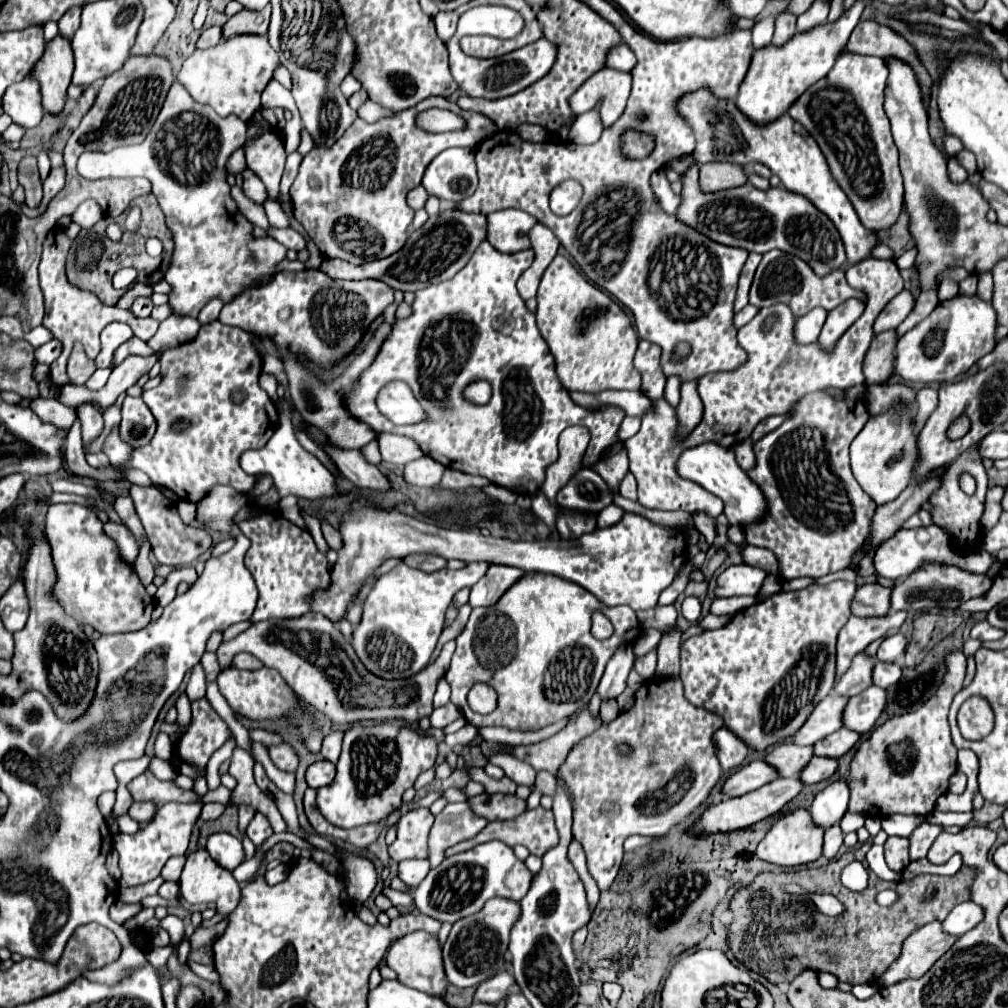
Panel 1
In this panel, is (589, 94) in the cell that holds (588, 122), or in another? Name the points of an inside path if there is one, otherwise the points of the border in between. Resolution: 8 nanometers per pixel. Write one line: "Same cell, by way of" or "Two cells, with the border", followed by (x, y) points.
Two cells, with the border (577, 115), (586, 113), (588, 111), (591, 111), (591, 109), (597, 107), (600, 111), (600, 120), (603, 121), (604, 130)

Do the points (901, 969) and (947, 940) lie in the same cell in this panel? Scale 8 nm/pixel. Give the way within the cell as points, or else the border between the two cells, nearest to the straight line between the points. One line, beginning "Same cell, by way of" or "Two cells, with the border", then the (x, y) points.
Same cell, by way of (903, 967), (932, 946)

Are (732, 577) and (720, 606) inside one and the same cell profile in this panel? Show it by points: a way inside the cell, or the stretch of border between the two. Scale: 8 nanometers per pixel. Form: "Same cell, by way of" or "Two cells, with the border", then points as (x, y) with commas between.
Two cells, with the border (717, 598), (728, 599), (744, 596), (758, 596)

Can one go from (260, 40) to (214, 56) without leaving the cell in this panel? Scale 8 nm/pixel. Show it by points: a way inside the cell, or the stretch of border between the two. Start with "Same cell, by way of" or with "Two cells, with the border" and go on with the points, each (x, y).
Same cell, by way of (236, 48)

